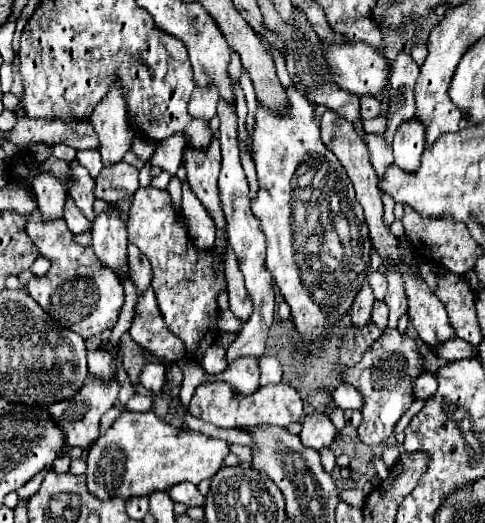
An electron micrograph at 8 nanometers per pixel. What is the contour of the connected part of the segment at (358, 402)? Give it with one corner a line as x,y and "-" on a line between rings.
342,383
336,391
334,391
334,403
343,410
361,410
362,409
362,393
358,393
356,389
352,389
350,385

